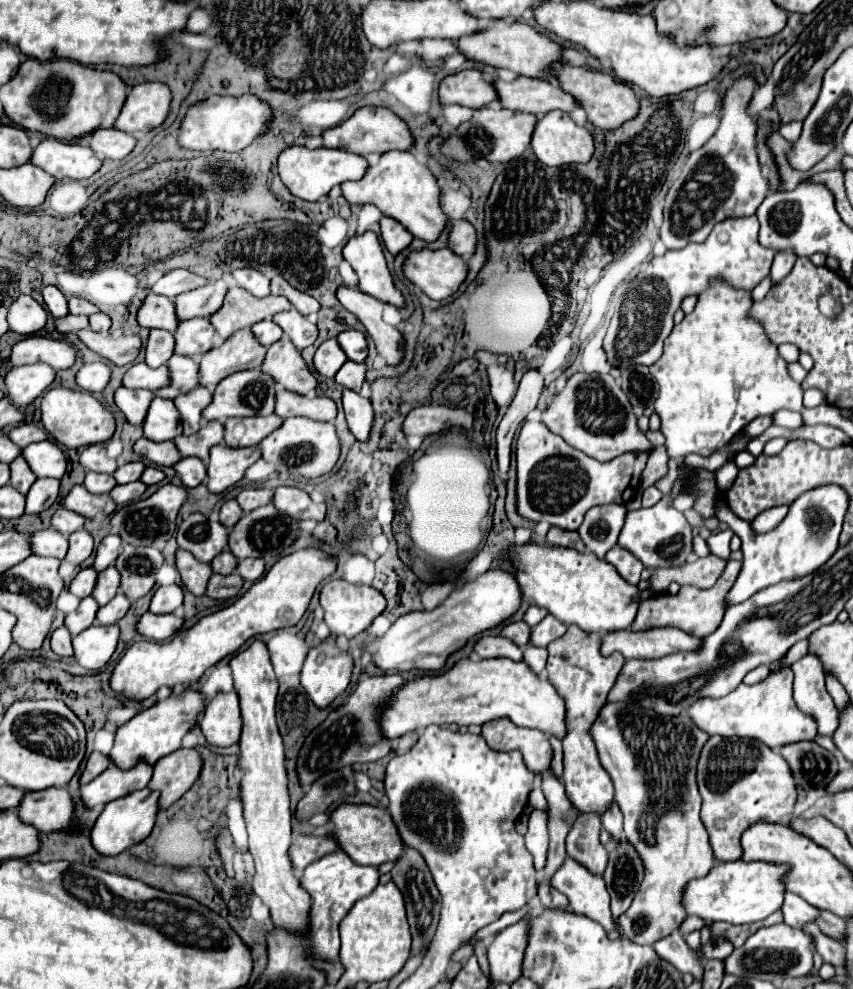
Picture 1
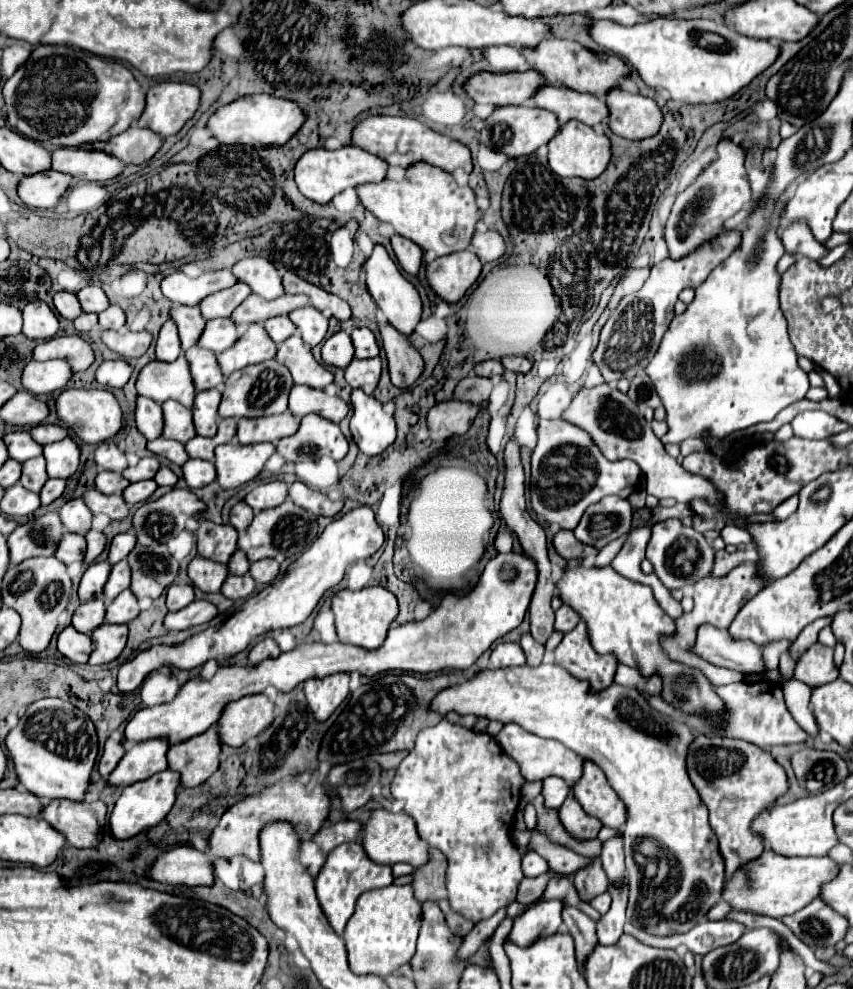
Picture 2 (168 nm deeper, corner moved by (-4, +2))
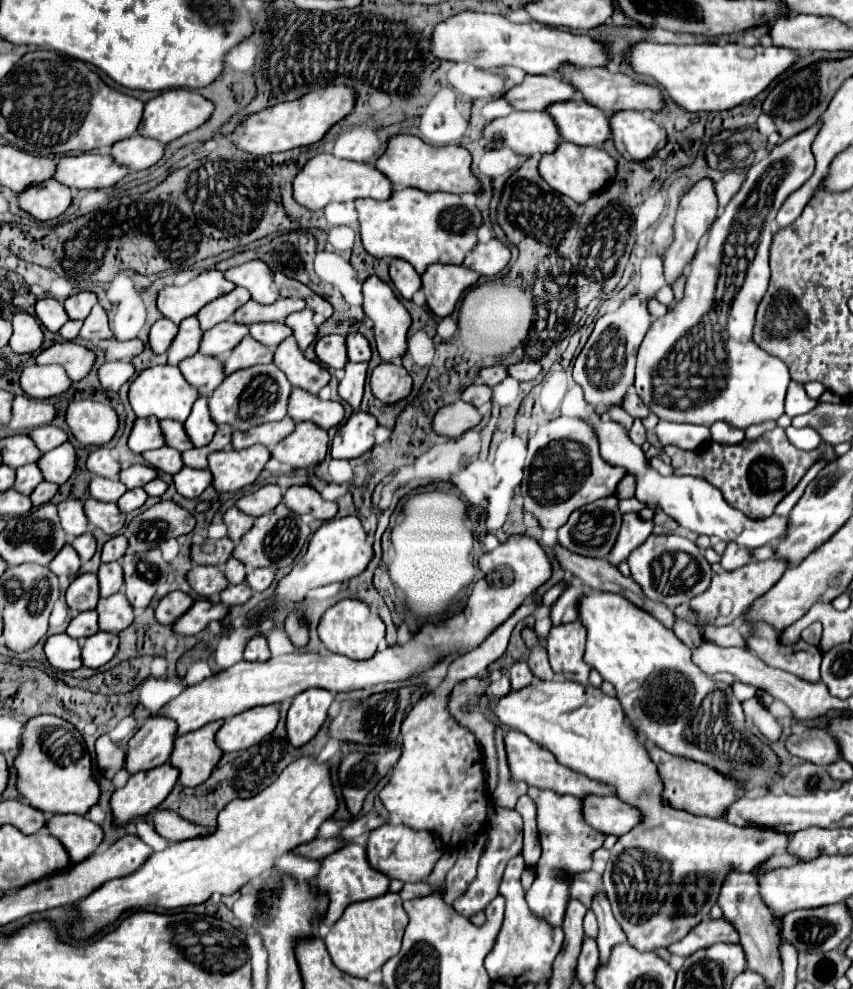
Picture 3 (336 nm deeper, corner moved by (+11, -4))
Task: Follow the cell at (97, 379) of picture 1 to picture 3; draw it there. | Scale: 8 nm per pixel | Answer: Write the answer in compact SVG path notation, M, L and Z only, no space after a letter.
M106 362L98 370L98 378L102 382L102 388L118 392L122 384L126 384L134 376L134 372L136 372L134 366L128 362Z

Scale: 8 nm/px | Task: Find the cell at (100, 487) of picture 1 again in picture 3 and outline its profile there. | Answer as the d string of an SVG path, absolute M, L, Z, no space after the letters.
M94 476L90 482L90 496L102 502L118 502L118 498L126 492L128 488L120 480L108 480Z

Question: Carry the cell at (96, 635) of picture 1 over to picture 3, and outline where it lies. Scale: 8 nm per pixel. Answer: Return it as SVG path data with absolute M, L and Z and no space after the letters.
M96 632L90 636L82 648L82 660L88 668L100 668L114 658L118 652L118 634L114 632Z

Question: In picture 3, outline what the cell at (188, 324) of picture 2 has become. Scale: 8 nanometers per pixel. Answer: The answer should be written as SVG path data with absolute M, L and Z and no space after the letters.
M190 316L180 324L180 332L168 350L168 364L178 366L184 358L190 358L198 352L202 340L202 330L196 316Z

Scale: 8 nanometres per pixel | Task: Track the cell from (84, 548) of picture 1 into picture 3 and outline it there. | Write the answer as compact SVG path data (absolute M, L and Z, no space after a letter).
M86 532L86 534L78 536L78 538L74 538L72 546L74 546L74 550L78 552L80 560L82 560L82 562L88 562L88 560L94 556L94 552L96 552L96 538L94 538L90 532Z

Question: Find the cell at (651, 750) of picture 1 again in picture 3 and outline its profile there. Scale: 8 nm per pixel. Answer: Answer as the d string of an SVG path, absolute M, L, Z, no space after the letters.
M534 680L534 684L530 684L528 688L522 688L520 692L510 692L500 700L490 702L490 708L502 724L524 732L526 736L536 740L536 744L548 748L568 768L586 774L592 780L612 784L620 800L636 804L644 812L644 822L640 824L640 828L634 828L632 832L618 838L610 856L612 866L606 866L602 874L612 912L622 926L628 942L638 950L656 950L660 946L668 948L672 942L684 938L710 914L710 908L716 904L720 888L730 872L750 872L764 860L768 860L774 852L786 850L786 836L780 832L772 832L770 828L736 828L724 820L694 816L662 804L656 766L652 766L652 760L644 744L638 740L632 724L626 722L620 702L590 684L582 686L578 682Z

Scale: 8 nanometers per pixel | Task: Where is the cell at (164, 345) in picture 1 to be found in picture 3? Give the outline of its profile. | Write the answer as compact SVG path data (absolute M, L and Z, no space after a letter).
M160 318L150 330L150 348L156 354L166 352L170 348L172 340L176 338L176 334L178 334L178 326L168 318Z

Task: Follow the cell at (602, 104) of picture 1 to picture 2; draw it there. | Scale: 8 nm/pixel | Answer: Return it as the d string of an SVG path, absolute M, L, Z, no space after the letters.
M613 88L605 94L605 104L609 108L607 124L615 134L639 140L659 132L663 114L653 98Z

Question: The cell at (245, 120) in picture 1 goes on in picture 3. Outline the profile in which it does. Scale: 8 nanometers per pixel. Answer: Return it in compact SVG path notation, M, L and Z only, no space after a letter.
M328 84L324 88L312 90L304 94L300 100L294 102L284 102L270 106L262 110L260 114L248 116L244 122L244 136L234 138L234 144L254 156L266 156L274 152L286 152L292 148L300 146L310 146L318 140L324 138L324 134L342 122L354 108L356 102L356 92L350 86L340 86L340 84Z

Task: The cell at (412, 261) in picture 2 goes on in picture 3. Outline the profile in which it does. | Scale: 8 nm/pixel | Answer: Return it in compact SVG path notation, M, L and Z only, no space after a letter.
M392 260L390 264L390 278L396 286L396 290L406 298L406 300L412 300L412 296L420 290L422 282L420 282L420 276L418 272L404 260Z

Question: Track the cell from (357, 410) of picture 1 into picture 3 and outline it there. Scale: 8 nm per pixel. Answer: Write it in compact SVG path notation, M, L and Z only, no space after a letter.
M354 412L354 414L348 418L348 422L338 428L338 432L336 432L336 436L334 436L332 450L330 450L332 458L346 458L346 460L350 460L350 458L356 458L356 456L364 454L366 450L370 450L370 448L374 446L374 436L372 436L372 432L374 432L376 424L378 424L378 422L376 422L376 418L374 418L372 414L368 414L368 412Z

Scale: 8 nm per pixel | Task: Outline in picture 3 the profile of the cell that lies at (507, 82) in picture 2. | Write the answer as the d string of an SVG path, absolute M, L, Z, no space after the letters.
M558 74L528 76L524 84L508 90L504 96L516 110L546 110L550 104L576 98L576 88Z

